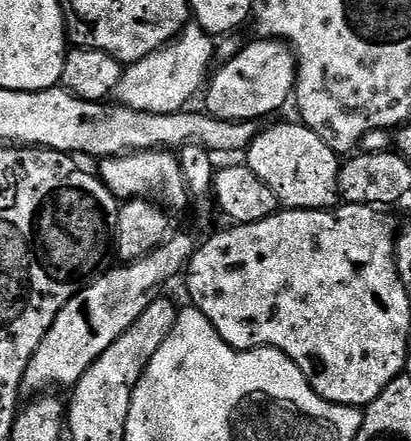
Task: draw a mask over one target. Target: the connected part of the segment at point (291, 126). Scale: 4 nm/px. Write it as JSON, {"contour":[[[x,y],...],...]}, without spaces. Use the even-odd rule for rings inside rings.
{"contour":[[[299,121],[280,122],[277,126],[272,126],[269,130],[261,129],[257,133],[255,140],[249,144],[246,151],[246,164],[278,196],[281,207],[289,210],[331,210],[341,201],[339,176],[341,159],[318,136],[309,126],[301,124]]]}

